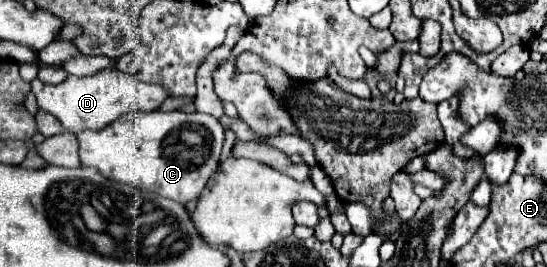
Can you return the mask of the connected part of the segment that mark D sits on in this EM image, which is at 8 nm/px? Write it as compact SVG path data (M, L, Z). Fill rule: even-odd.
M105 68L91 76L67 76L61 84L51 86L43 84L41 80L31 82L31 90L37 98L37 104L41 110L53 114L59 118L59 122L67 128L67 132L79 132L85 128L103 128L117 120L119 116L127 112L149 112L157 110L167 96L163 88L157 84L143 84L141 80L135 80L133 74L123 72L119 68Z

